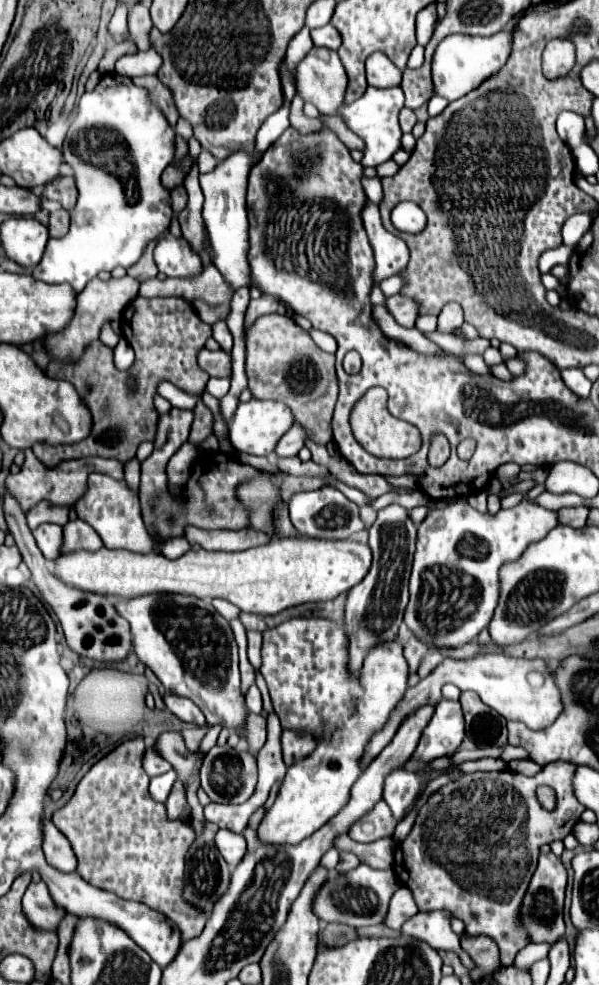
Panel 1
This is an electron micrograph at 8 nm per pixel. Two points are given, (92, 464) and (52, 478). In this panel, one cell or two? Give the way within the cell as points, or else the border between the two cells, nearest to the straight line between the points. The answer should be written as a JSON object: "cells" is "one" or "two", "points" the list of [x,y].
{"cells":"one","points":[[64,478]]}

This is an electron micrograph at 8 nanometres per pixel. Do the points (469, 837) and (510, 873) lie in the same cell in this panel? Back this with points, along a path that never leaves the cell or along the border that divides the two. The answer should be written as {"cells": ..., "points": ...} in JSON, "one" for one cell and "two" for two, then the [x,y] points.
{"cells":"one","points":[[487,862]]}

